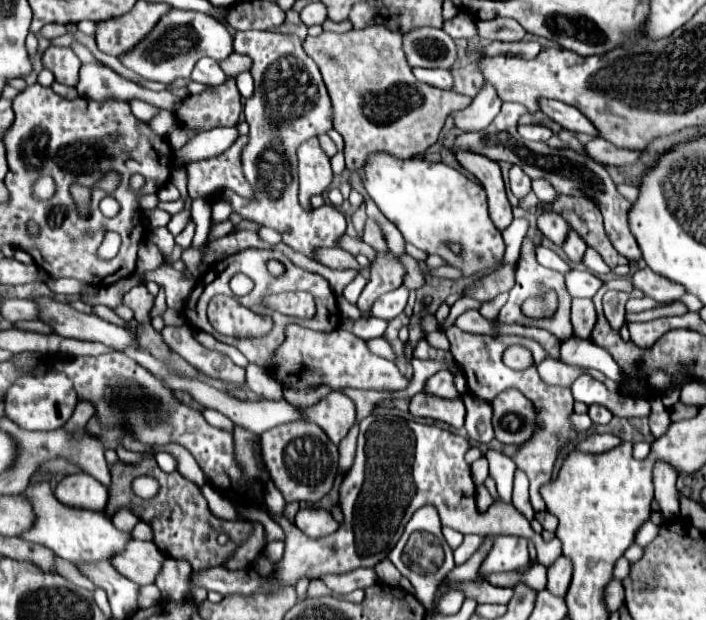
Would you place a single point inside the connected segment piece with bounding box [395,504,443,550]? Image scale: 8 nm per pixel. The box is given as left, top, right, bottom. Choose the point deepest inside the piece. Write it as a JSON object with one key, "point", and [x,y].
{"point":[426,518]}

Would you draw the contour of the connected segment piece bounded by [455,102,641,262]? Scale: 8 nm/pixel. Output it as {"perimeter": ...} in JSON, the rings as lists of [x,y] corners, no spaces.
{"perimeter":[[[505,102],[501,112],[497,114],[497,118],[491,122],[491,126],[487,130],[481,130],[479,134],[459,134],[457,140],[455,140],[455,150],[461,150],[461,148],[469,148],[469,150],[475,150],[495,162],[509,162],[509,164],[517,164],[523,168],[523,172],[529,176],[529,178],[543,178],[547,180],[555,190],[557,194],[565,194],[565,196],[585,196],[589,200],[593,200],[597,204],[597,208],[601,210],[603,214],[603,220],[605,220],[605,232],[609,236],[609,240],[613,242],[615,250],[625,256],[627,260],[641,260],[641,250],[639,250],[639,244],[629,228],[629,222],[627,222],[627,214],[631,210],[631,202],[625,200],[615,182],[611,180],[607,168],[589,158],[587,154],[579,154],[575,150],[569,150],[569,148],[551,148],[543,142],[527,142],[523,138],[519,138],[517,134],[517,128],[515,128],[515,114],[527,114],[527,108],[523,104],[515,104],[515,102]]]}

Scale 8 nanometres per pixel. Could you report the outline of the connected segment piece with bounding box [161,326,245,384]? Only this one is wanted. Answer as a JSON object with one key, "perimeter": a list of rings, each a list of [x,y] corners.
{"perimeter":[[[165,326],[161,330],[161,336],[171,352],[183,356],[191,366],[205,372],[207,376],[221,378],[235,384],[241,384],[245,380],[243,368],[235,366],[229,356],[205,348],[201,342],[197,342],[189,326]]]}

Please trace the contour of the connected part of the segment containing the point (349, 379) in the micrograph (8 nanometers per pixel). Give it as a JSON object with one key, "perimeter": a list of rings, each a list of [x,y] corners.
{"perimeter":[[[289,324],[287,326],[287,338],[281,344],[277,352],[279,360],[277,366],[273,368],[273,376],[281,384],[305,388],[311,384],[327,384],[333,388],[391,388],[391,390],[405,390],[411,380],[407,380],[399,368],[373,354],[367,348],[367,342],[357,338],[355,334],[337,328],[333,332],[315,332],[309,328],[303,328],[299,324]]]}

